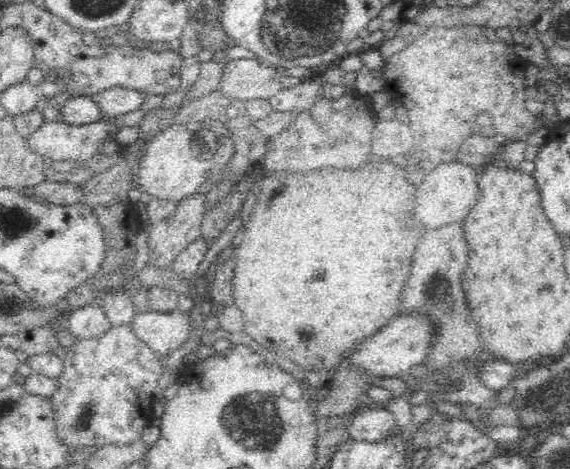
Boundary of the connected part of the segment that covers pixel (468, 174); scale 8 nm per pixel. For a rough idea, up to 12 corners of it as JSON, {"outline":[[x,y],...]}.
{"outline":[[436,167],[416,189],[430,229],[462,221],[478,199],[476,171]]}

